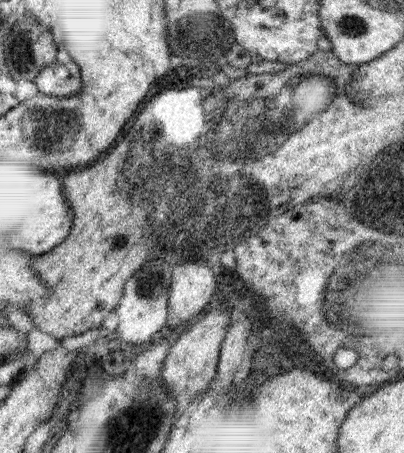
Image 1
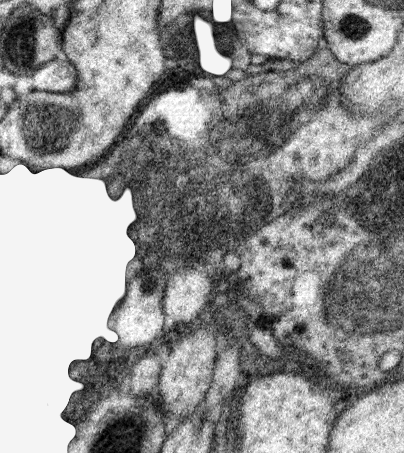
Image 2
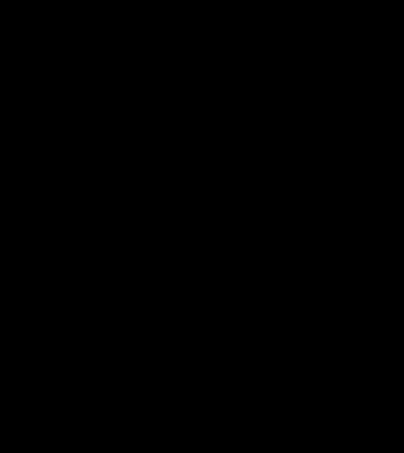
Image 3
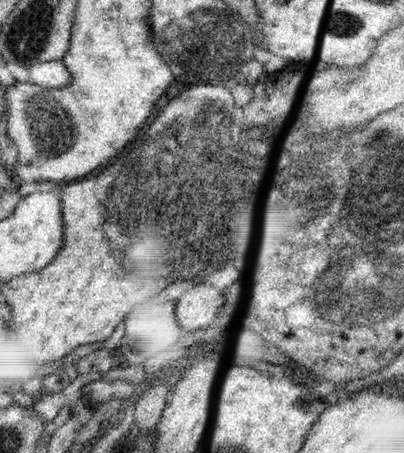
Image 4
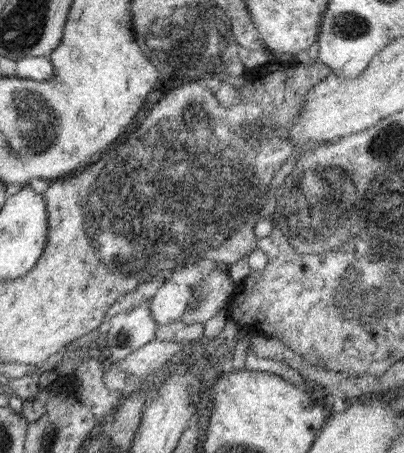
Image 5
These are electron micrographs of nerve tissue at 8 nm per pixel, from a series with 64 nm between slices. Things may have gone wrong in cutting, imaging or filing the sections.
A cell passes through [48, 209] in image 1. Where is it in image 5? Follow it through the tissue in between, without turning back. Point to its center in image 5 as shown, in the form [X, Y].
[10, 245]

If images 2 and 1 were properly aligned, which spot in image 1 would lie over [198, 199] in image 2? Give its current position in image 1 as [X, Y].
[198, 199]

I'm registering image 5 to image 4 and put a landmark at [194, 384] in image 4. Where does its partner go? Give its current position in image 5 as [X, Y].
[175, 379]

